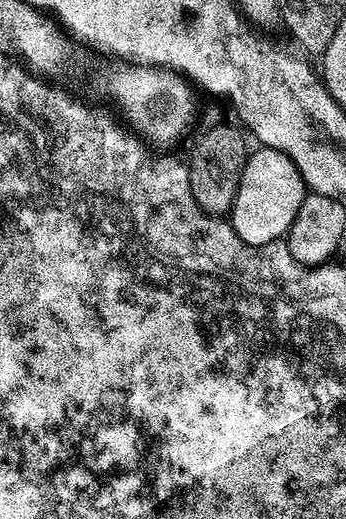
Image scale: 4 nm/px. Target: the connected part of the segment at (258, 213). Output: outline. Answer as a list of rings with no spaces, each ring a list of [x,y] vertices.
[[[259,146],[257,150],[249,152],[234,209],[228,216],[240,241],[253,247],[279,242],[296,221],[296,213],[308,194],[302,174],[289,157],[271,147]]]

